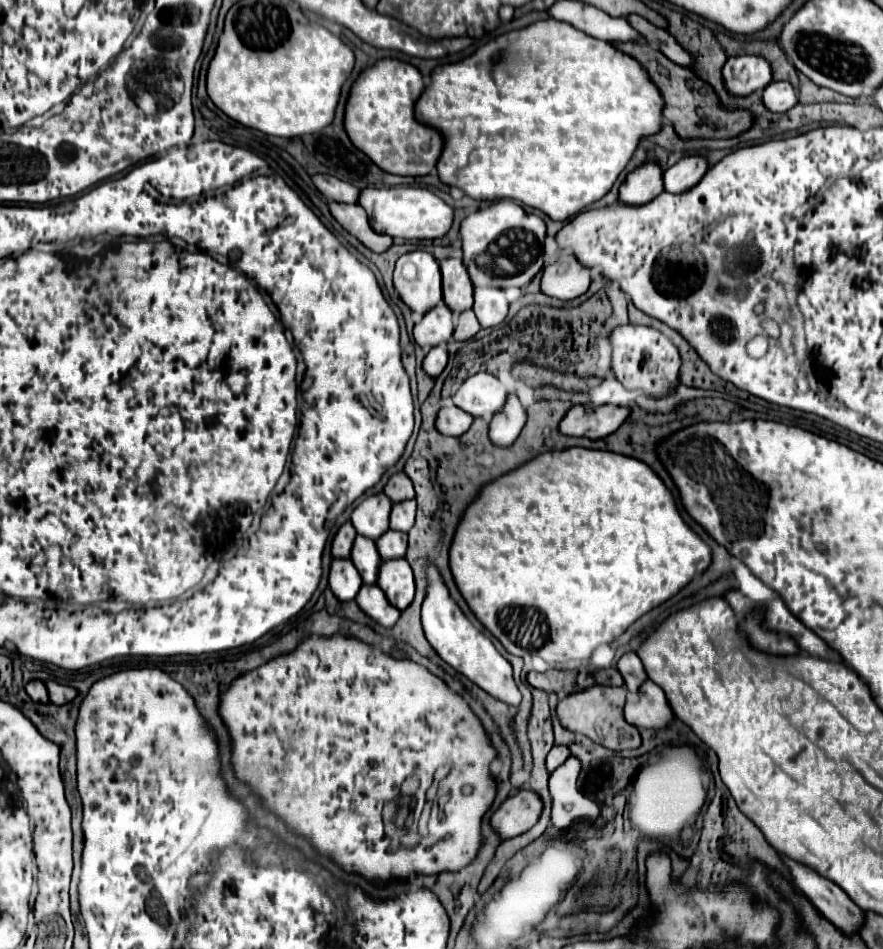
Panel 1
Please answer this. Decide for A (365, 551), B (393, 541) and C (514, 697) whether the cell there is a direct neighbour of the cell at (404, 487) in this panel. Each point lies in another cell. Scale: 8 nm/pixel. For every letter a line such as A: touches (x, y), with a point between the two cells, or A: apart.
A: apart
B: apart
C: apart

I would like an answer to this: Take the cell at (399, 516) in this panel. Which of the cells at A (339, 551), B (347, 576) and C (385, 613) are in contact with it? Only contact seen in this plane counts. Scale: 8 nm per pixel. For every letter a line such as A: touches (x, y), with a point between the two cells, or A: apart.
A: apart
B: apart
C: apart

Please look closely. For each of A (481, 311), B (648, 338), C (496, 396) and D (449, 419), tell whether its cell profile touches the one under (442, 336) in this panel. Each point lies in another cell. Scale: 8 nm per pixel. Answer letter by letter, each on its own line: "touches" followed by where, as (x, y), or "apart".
A: apart
B: apart
C: apart
D: apart

